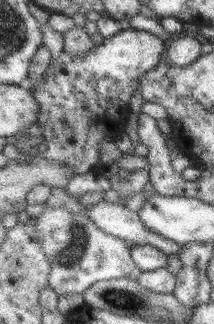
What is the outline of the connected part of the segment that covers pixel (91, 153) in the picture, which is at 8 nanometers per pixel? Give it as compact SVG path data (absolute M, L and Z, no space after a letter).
M131 27L119 29L114 37L104 39L100 45L94 46L86 57L74 57L63 50L62 55L52 61L46 82L31 87L31 92L40 103L38 124L44 129L38 157L66 162L76 174L103 173L106 164L100 162L100 143L114 141L125 131L132 111L130 97L134 91L141 90L144 76L158 67L165 49L168 50L166 43L159 35Z

